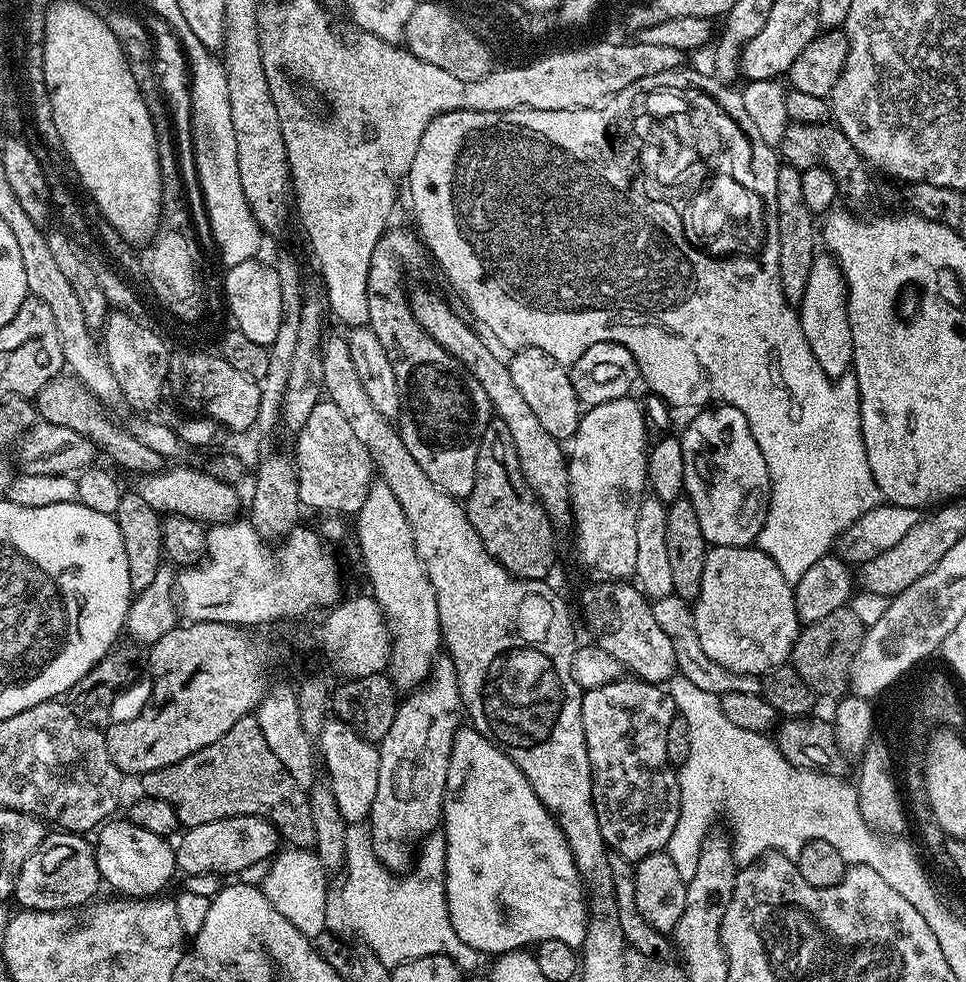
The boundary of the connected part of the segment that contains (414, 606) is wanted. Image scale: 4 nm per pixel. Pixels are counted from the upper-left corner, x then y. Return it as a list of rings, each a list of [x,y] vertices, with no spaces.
[[[383,482],[373,483],[371,490],[366,494],[366,502],[362,502],[362,510],[355,513],[354,520],[356,520],[356,540],[360,543],[360,556],[364,559],[364,568],[368,571],[369,582],[372,583],[370,592],[376,597],[380,609],[384,611],[384,618],[388,622],[388,631],[392,637],[390,679],[397,689],[415,690],[432,673],[432,664],[442,652],[438,602],[434,598],[434,586],[430,586],[430,578],[418,558],[410,522],[406,522],[406,514],[402,514],[398,498],[390,494],[390,486],[386,486]]]

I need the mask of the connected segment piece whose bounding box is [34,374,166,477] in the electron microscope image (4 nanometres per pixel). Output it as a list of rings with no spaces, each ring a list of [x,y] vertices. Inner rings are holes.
[[[71,374],[56,376],[34,397],[36,415],[43,423],[54,426],[66,426],[94,442],[101,453],[104,452],[120,468],[128,472],[136,472],[137,477],[153,476],[164,471],[166,461],[162,454],[156,454],[145,443],[140,442],[127,427],[119,428],[114,421],[100,413],[101,401],[86,385]]]

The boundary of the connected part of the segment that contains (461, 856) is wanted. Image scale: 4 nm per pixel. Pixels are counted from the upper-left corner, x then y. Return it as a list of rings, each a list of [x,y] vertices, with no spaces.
[[[461,726],[454,734],[454,746],[450,750],[450,770],[446,770],[446,790],[444,791],[444,814],[442,817],[442,835],[446,842],[446,874],[444,875],[444,893],[446,894],[446,902],[450,910],[450,922],[454,926],[454,934],[458,934],[458,938],[462,938],[462,942],[466,942],[466,946],[470,946],[474,950],[485,954],[499,954],[502,952],[515,952],[517,950],[527,949],[529,946],[535,946],[553,940],[554,942],[566,942],[566,946],[580,950],[583,949],[584,939],[590,927],[590,893],[584,886],[584,879],[580,877],[580,871],[574,860],[574,854],[570,850],[570,846],[566,842],[566,838],[562,834],[562,830],[558,826],[558,822],[546,810],[546,806],[542,806],[542,802],[534,794],[534,790],[530,786],[530,782],[526,782],[526,774],[522,774],[522,770],[518,770],[518,766],[514,766],[514,762],[510,762],[510,758],[506,758],[506,754],[502,754],[502,750],[498,750],[489,740],[480,732],[471,726]]]

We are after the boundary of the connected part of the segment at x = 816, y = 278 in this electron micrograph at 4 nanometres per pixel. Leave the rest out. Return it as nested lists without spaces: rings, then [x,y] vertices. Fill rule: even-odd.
[[[817,255],[814,266],[810,266],[806,294],[802,296],[798,311],[802,334],[806,342],[810,342],[810,350],[814,350],[814,358],[818,358],[825,374],[833,378],[849,375],[854,342],[848,321],[848,287],[844,281],[844,272],[831,255]]]

